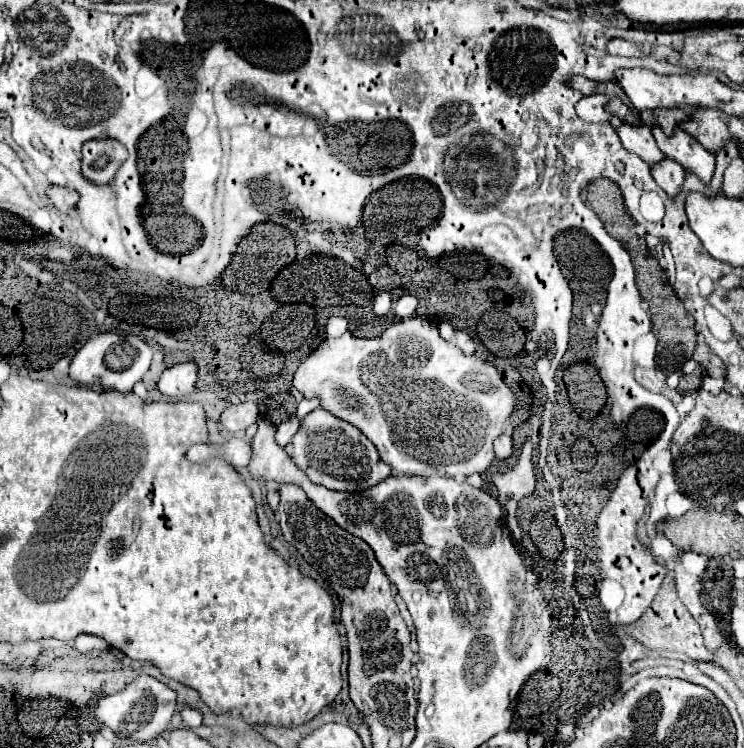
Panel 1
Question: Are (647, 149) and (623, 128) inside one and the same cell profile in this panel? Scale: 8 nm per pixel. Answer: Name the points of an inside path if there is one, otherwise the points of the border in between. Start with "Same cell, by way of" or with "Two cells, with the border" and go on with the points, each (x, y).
Same cell, by way of (635, 138)

